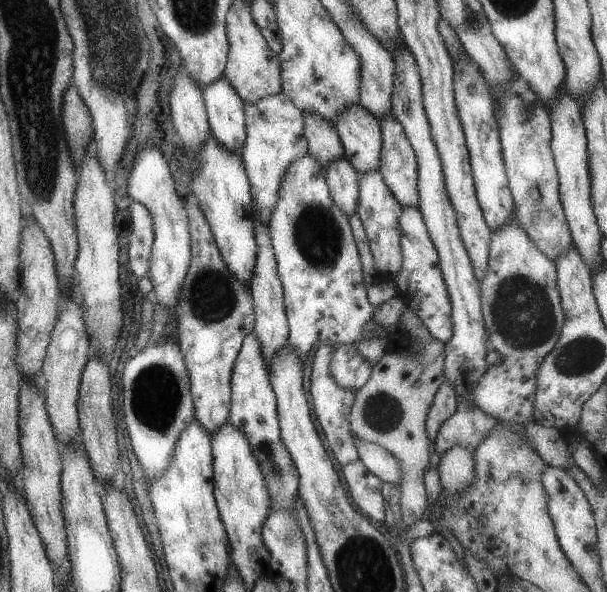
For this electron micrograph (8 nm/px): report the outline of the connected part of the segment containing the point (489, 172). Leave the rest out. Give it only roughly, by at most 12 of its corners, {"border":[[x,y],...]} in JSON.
{"border":[[470,56],[452,67],[475,196],[494,231],[512,219],[492,99]]}

